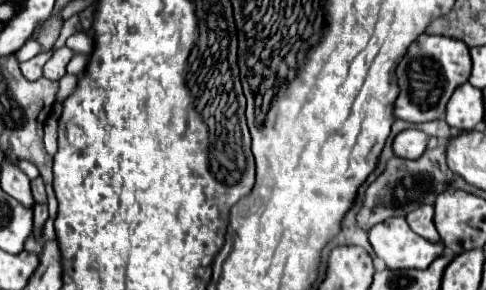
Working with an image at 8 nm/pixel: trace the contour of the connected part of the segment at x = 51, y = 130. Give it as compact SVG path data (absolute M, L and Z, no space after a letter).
M50 116L46 120L46 126L44 126L44 146L46 146L46 152L48 154L56 154L56 148L58 148L58 118L56 116Z

